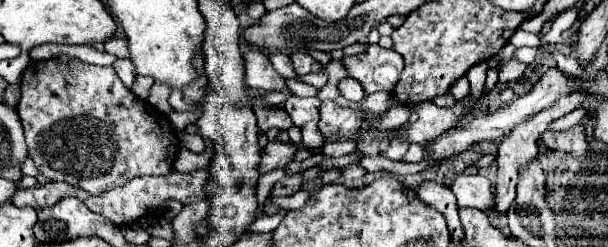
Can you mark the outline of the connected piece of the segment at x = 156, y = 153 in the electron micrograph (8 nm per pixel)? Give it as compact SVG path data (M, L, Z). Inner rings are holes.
M67 55L31 63L23 71L17 113L23 123L29 157L39 173L47 181L65 181L91 195L101 195L109 189L121 187L137 175L167 175L179 149L179 141L167 115L131 93L121 83L113 67L87 65Z

